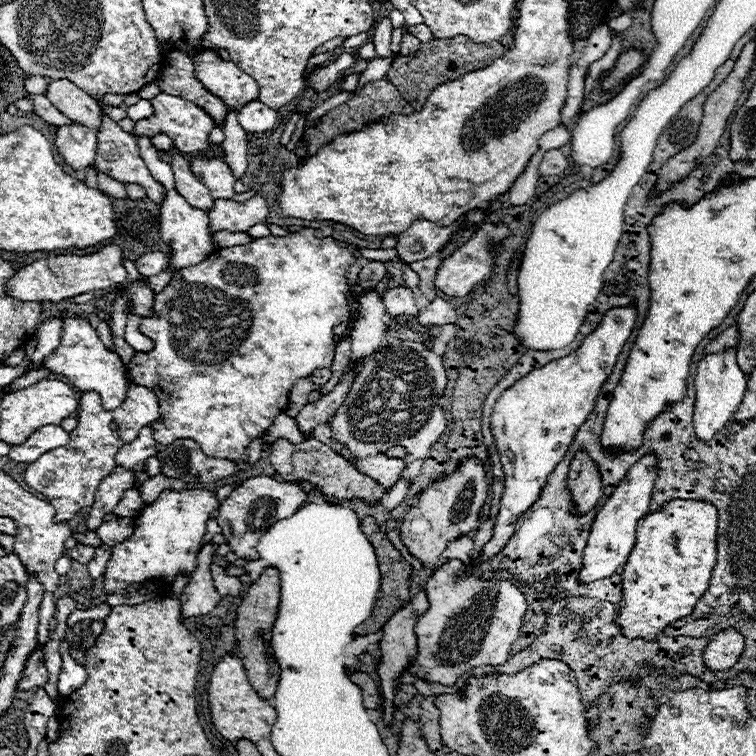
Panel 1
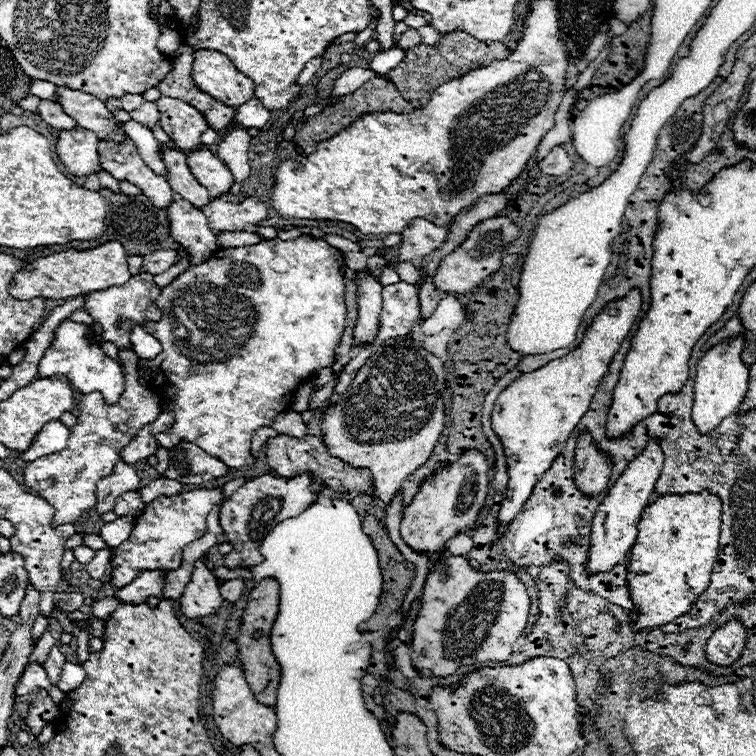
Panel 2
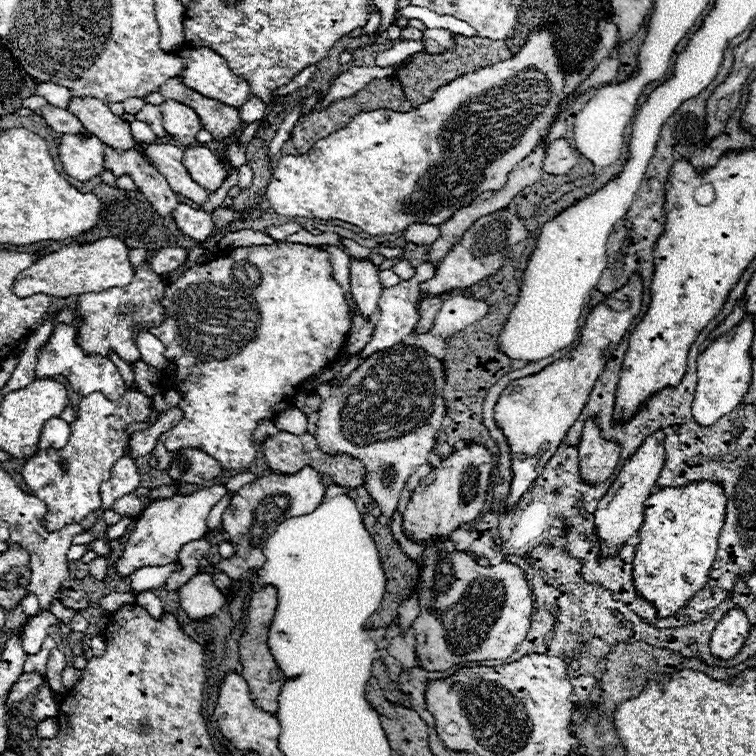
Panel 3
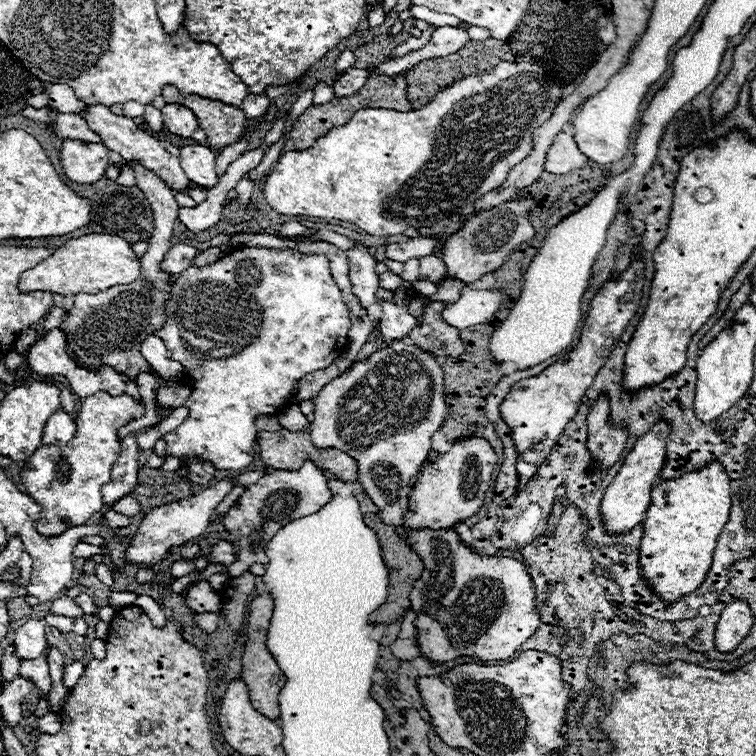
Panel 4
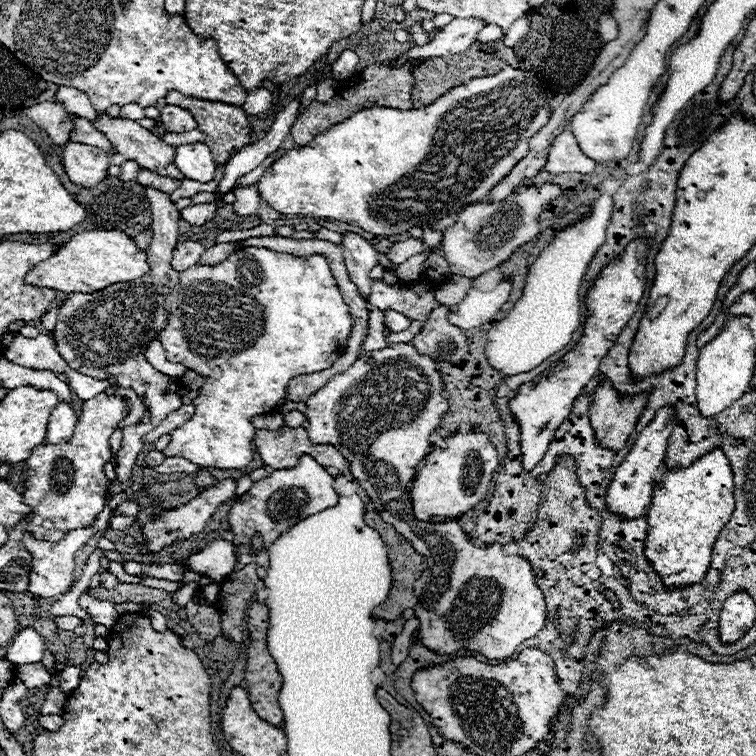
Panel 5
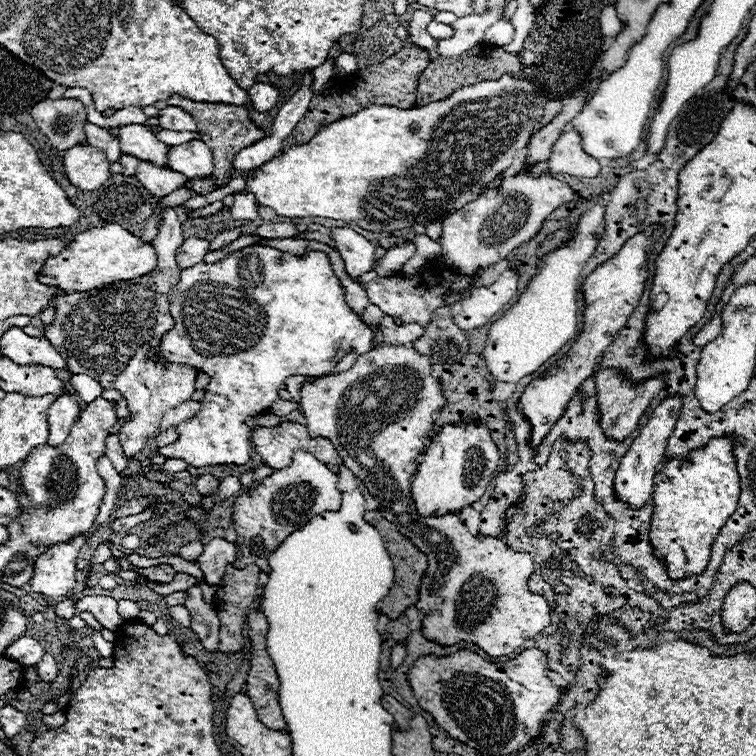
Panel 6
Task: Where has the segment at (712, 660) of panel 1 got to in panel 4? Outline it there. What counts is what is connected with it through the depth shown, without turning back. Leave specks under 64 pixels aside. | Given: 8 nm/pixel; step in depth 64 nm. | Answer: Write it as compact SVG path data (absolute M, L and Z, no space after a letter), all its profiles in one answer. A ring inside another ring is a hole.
M732 602L724 608L718 626L714 630L714 646L722 654L730 654L738 648L742 638L748 636L754 624L750 606L746 602Z

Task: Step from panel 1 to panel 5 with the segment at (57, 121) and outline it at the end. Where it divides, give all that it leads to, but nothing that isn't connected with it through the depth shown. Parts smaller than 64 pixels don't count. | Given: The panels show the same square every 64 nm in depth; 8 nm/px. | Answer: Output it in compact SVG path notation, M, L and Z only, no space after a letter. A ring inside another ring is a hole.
M72 118L74 122L74 130L70 132L70 138L76 140L76 142L86 142L86 144L92 144L92 146L102 146L108 154L114 154L112 150L112 144L104 138L102 132L98 132L86 118Z

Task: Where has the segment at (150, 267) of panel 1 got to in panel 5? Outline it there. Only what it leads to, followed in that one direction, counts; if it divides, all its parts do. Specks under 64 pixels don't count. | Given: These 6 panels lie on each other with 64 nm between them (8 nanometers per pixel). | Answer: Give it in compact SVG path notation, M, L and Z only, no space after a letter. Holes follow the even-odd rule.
M194 240L178 242L178 246L174 248L174 254L172 254L172 268L176 272L182 272L182 270L198 264L198 258L204 254L204 250L206 248Z

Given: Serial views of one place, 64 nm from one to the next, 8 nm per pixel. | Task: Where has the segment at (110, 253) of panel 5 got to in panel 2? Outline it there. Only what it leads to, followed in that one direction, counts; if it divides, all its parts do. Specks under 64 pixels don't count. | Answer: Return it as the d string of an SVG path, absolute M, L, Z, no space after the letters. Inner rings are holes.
M106 242L94 250L78 252L66 250L46 258L38 258L32 264L24 266L18 274L14 274L12 282L8 284L10 296L18 300L32 300L32 298L48 298L48 300L62 300L82 296L86 292L106 290L110 286L120 286L130 280L126 252L120 242Z

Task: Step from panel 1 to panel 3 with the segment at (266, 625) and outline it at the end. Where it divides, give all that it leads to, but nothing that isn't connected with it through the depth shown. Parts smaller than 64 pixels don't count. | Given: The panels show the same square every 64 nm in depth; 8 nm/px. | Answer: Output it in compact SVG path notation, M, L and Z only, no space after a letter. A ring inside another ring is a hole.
M264 586L258 592L254 592L250 596L246 628L244 628L244 634L240 636L240 664L244 666L240 674L250 686L250 696L254 700L254 704L272 714L278 710L278 692L284 684L284 674L278 668L278 664L268 648L268 630L270 630L276 606L278 606L278 594L276 594L274 586Z

